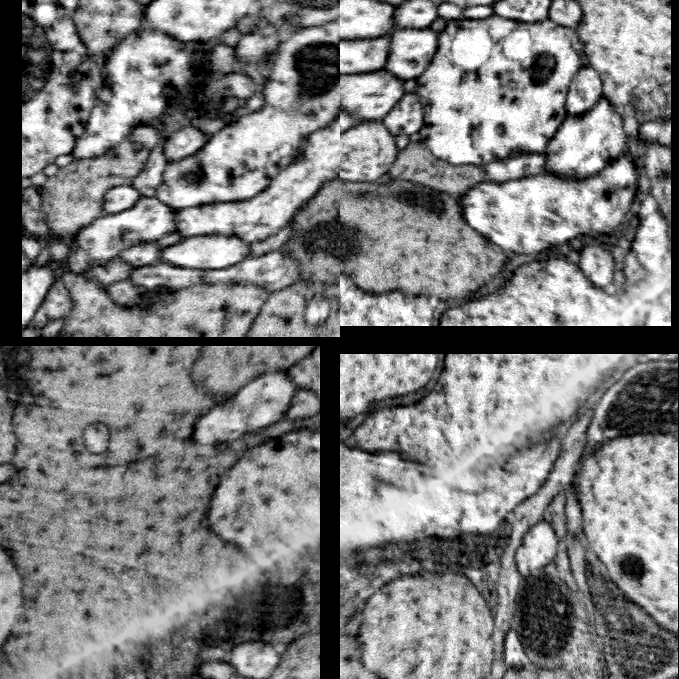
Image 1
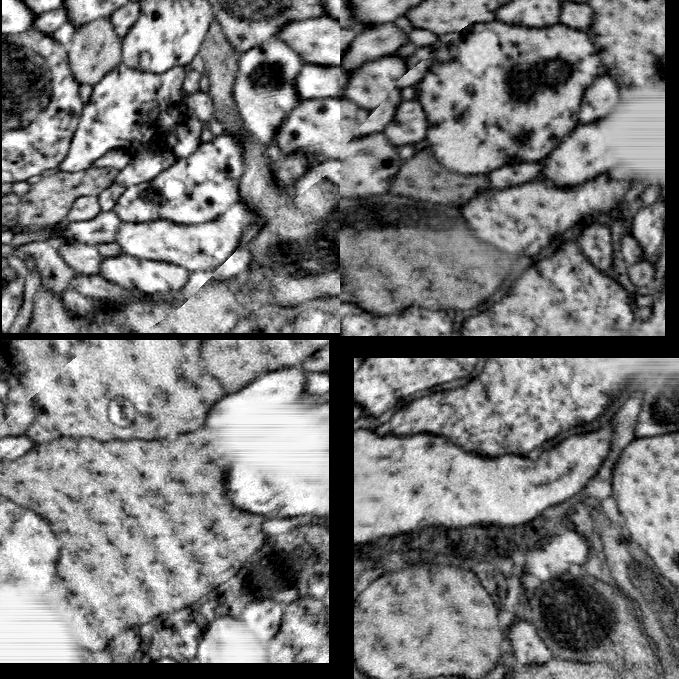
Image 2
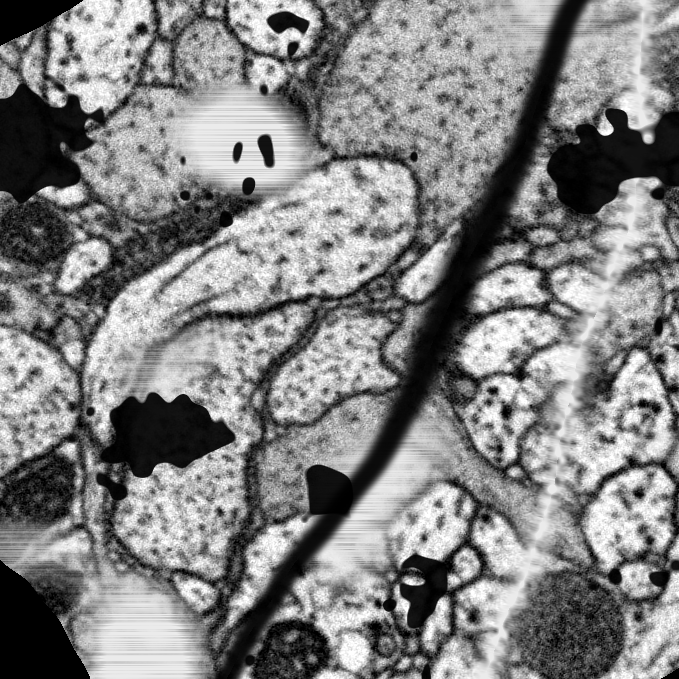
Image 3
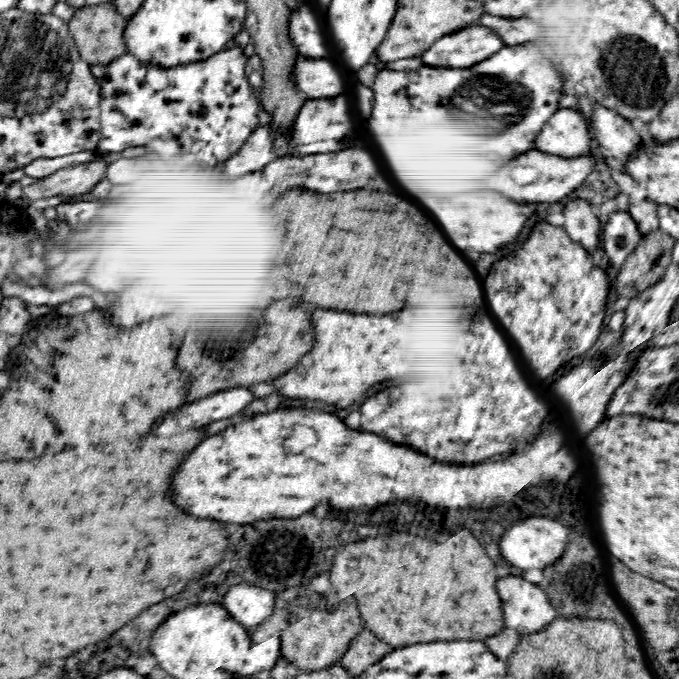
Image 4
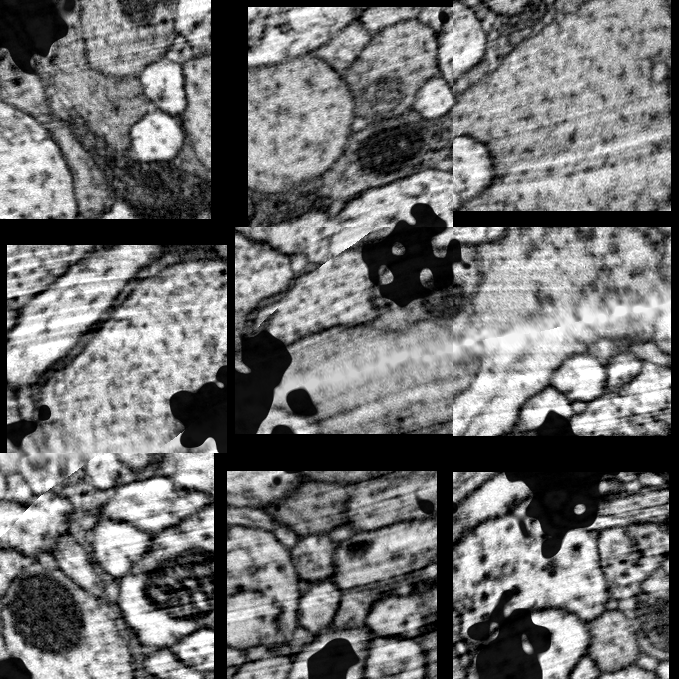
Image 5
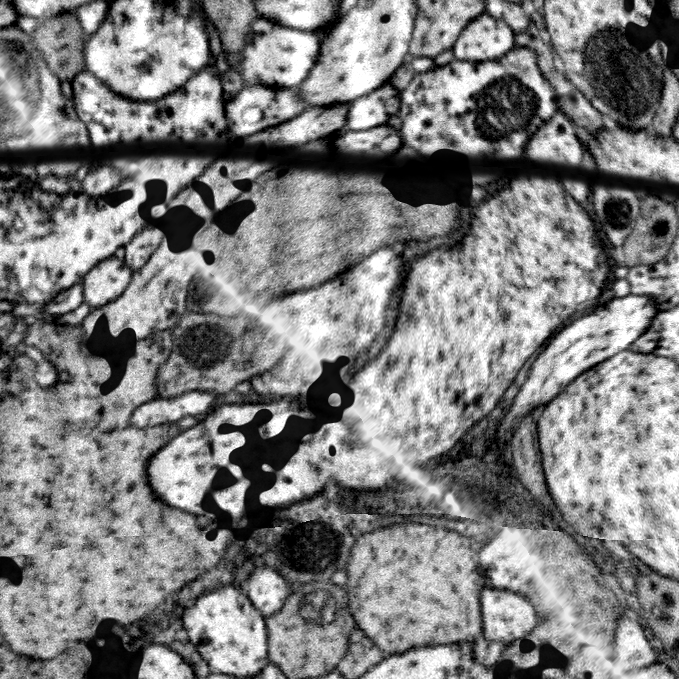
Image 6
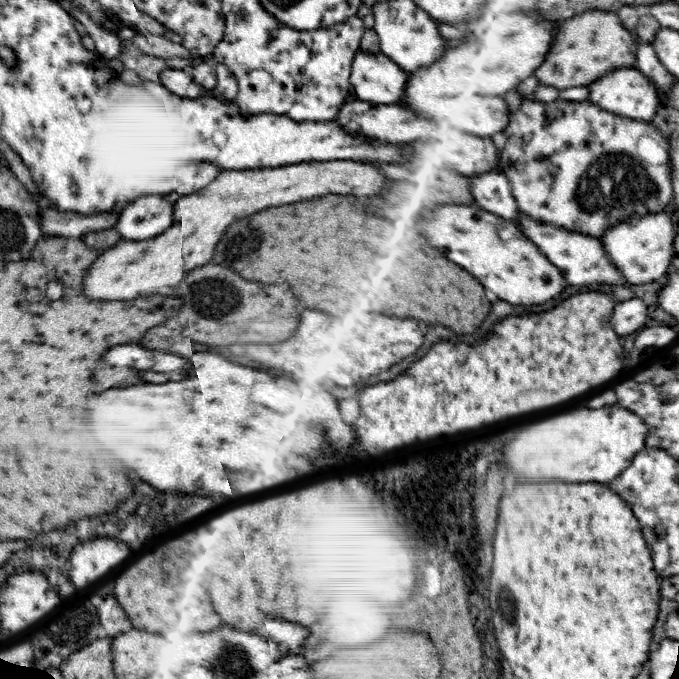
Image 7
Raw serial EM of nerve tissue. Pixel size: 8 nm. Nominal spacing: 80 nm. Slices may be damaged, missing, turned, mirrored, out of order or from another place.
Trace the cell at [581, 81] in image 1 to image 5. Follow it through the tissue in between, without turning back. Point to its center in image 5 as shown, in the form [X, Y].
[117, 543]

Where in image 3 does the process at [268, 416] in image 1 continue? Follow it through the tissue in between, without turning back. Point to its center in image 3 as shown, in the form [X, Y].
[425, 277]

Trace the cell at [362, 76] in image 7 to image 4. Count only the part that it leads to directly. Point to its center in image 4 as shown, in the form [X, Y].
[316, 79]

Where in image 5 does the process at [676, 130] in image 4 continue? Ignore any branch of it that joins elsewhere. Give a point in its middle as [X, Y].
[8, 562]

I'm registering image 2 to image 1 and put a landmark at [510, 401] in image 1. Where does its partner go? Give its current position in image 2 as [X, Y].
[554, 392]

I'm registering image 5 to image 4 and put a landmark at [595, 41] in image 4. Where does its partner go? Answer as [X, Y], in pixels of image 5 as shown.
[81, 640]

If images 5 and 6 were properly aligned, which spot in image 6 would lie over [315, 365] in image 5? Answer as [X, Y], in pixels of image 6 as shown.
[354, 234]

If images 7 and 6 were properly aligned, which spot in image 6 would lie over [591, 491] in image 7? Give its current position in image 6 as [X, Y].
[621, 355]

